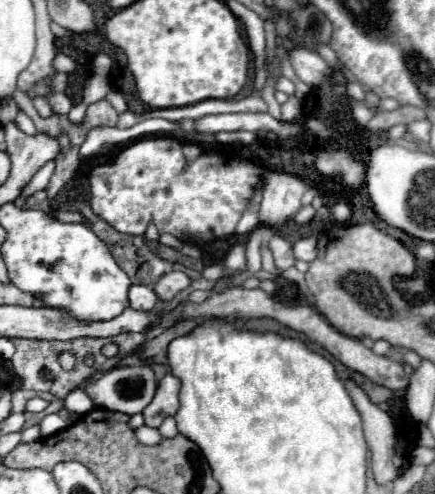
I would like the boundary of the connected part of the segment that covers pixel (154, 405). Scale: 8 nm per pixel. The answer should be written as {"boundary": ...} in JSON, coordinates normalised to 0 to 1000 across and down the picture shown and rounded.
{"boundary":[[[382,755],[359,787],[359,800],[349,816],[326,832],[336,860],[368,864],[372,848],[382,840],[405,840],[409,832],[409,796],[414,796],[414,771],[395,755]]]}

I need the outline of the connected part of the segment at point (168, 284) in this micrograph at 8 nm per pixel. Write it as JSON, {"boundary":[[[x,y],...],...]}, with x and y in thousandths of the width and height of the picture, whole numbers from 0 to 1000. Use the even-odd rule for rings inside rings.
{"boundary":[[[395,549],[395,553],[382,553],[368,561],[368,569],[354,577],[354,589],[359,597],[372,605],[372,609],[391,609],[395,601],[405,601],[414,589],[432,585],[437,581],[437,561],[418,549]]]}

